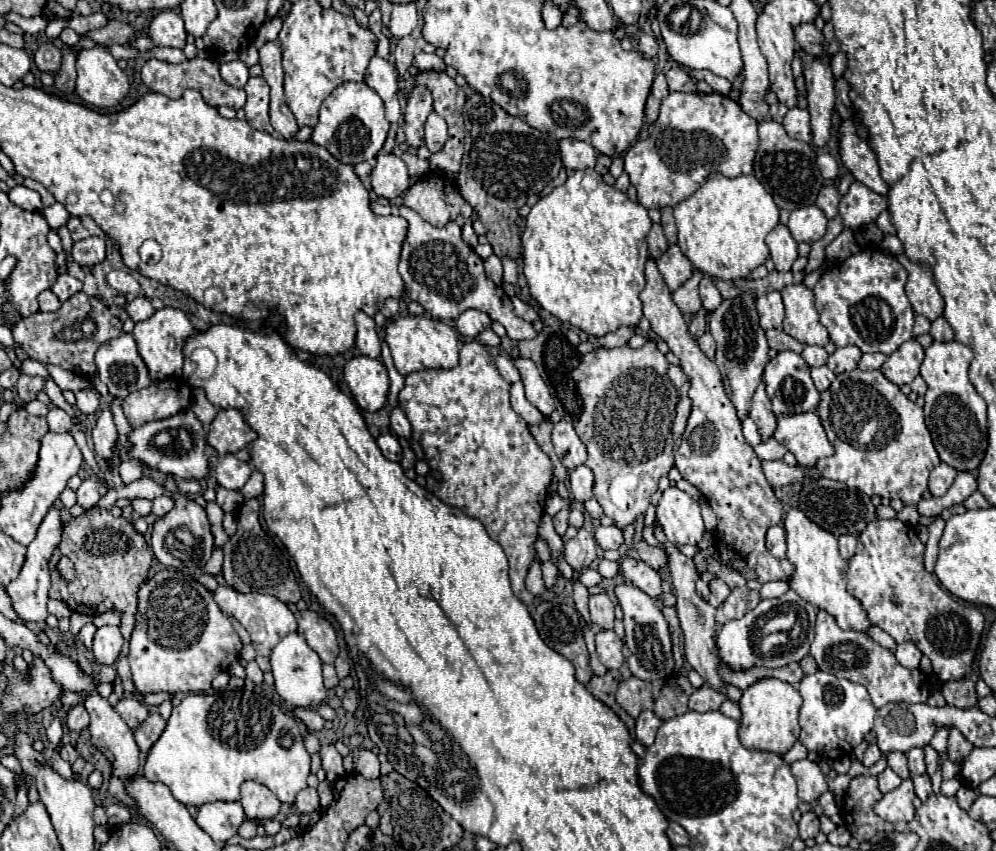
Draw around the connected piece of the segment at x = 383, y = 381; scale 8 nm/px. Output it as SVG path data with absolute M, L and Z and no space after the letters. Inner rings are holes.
M353 357L343 369L345 383L351 389L353 399L363 411L379 411L387 401L389 377L381 361L371 357Z

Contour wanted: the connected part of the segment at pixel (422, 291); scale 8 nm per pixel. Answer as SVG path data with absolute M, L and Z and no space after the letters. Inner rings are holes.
M415 213L415 217L411 217L407 243L421 247L421 245L429 245L431 241L433 241L433 251L403 251L401 253L399 273L409 289L411 301L421 303L429 313L433 313L433 317L439 317L439 319L457 319L469 307L481 309L493 321L499 321L507 329L507 335L513 341L535 339L537 333L533 325L513 313L513 303L509 301L505 291L485 275L481 257L467 243L463 243L461 227L455 221L451 221L439 229L423 221ZM469 261L471 261L471 267L469 267Z

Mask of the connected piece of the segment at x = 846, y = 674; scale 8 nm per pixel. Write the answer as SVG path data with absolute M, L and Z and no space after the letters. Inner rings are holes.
M827 611L817 613L815 641L811 643L811 655L817 661L821 671L833 673L835 677L843 677L853 683L865 685L871 695L871 701L877 709L889 701L893 701L893 703L897 703L897 701L921 703L921 701L927 701L927 697L929 697L929 681L919 669L903 667L901 663L897 663L891 649L881 647L865 633L843 631Z

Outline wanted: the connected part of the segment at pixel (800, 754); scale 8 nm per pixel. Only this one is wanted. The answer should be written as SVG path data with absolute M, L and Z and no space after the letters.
M797 741L797 743L783 755L783 759L785 759L787 763L793 763L793 761L799 761L799 759L805 759L805 757L807 757L807 747L803 747L801 741Z

